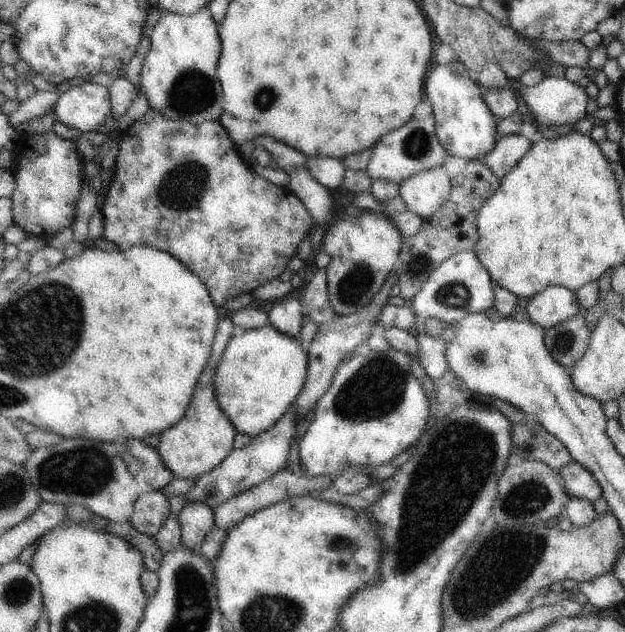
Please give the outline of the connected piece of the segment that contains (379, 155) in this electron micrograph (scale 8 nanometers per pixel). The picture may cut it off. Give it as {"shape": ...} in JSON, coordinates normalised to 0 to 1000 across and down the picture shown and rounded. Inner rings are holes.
{"shape":[[[682,153],[666,166],[666,174],[656,191],[645,201],[608,217],[608,223],[602,223],[602,229],[592,234],[592,239],[595,239],[595,252],[589,255],[587,271],[595,288],[602,283],[618,283],[637,294],[666,274],[685,271],[691,264],[712,263],[717,252],[723,252],[723,245],[701,223],[698,207],[694,207],[693,168]]]}

